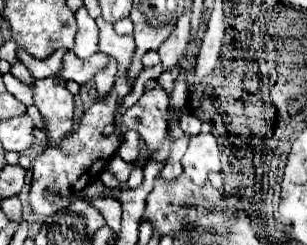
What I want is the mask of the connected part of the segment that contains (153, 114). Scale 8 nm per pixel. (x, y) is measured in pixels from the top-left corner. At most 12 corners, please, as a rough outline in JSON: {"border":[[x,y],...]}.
{"border":[[145,89],[125,111],[123,127],[135,129],[149,153],[163,143],[167,93]]}

